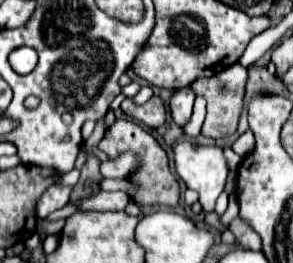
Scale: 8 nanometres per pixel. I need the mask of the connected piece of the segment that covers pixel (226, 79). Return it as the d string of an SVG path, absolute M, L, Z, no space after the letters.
M239 63L231 65L229 69L223 69L221 73L213 77L199 79L191 85L195 95L205 97L207 101L207 117L201 128L201 134L208 138L217 139L230 136L236 131L239 119L243 111L243 93L245 93L245 81L247 81L247 69Z

